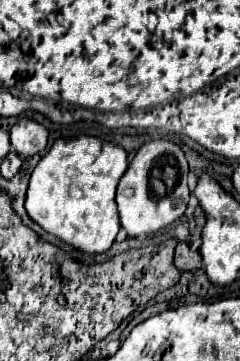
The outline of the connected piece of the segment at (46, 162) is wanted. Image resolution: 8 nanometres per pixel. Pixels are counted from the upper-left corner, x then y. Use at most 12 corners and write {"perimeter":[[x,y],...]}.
{"perimeter":[[58,140],[30,176],[26,212],[84,254],[120,230],[128,154]]}

